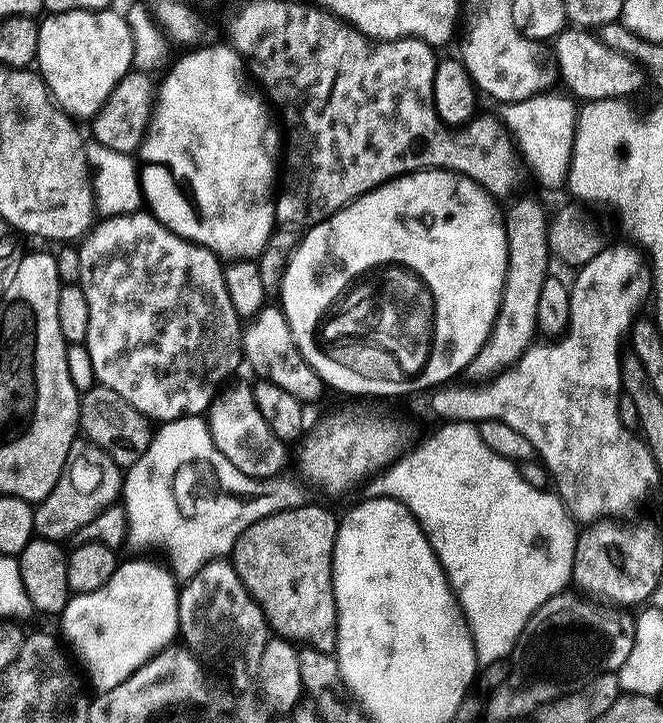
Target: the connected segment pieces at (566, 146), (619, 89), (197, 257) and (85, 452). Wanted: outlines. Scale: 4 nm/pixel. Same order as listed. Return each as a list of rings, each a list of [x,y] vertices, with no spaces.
[[[552,92],[545,96],[537,94],[529,100],[515,100],[513,104],[504,104],[502,108],[503,124],[512,133],[523,163],[526,168],[528,163],[529,170],[544,188],[563,189],[568,183],[568,171],[572,165],[578,108],[571,104],[573,101],[567,95],[564,96],[555,96]]]
[[[568,26],[555,37],[555,40],[556,64],[560,67],[560,76],[564,79],[565,86],[569,88],[567,91],[573,97],[581,96],[581,101],[628,98],[631,92],[638,91],[646,84],[646,75],[640,65],[618,50],[612,50],[604,45],[591,31]]]
[[[144,210],[101,219],[79,249],[82,258],[79,285],[90,306],[86,347],[97,381],[120,394],[153,422],[207,413],[228,382],[224,380],[242,368],[242,320],[234,310],[234,302],[230,302],[230,294],[226,294],[221,257],[202,244],[183,240]]]
[[[84,438],[77,440],[70,446],[70,454],[66,458],[66,466],[50,494],[45,500],[39,501],[34,508],[35,535],[42,540],[64,542],[64,539],[75,537],[80,528],[98,518],[108,507],[115,505],[122,496],[122,468],[115,463],[102,449],[96,447]]]

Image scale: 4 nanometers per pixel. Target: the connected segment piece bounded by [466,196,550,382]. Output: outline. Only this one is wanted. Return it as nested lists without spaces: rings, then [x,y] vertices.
[[[524,196],[521,200],[513,202],[504,212],[504,229],[508,235],[508,269],[506,270],[506,282],[500,299],[500,309],[496,315],[494,326],[486,338],[479,354],[468,363],[467,375],[472,375],[476,382],[484,382],[497,371],[511,368],[520,355],[525,352],[529,342],[535,341],[538,336],[536,319],[538,318],[538,298],[542,298],[542,282],[546,282],[550,268],[550,253],[548,251],[548,225],[550,223],[549,213],[544,213],[544,208],[536,200]]]

